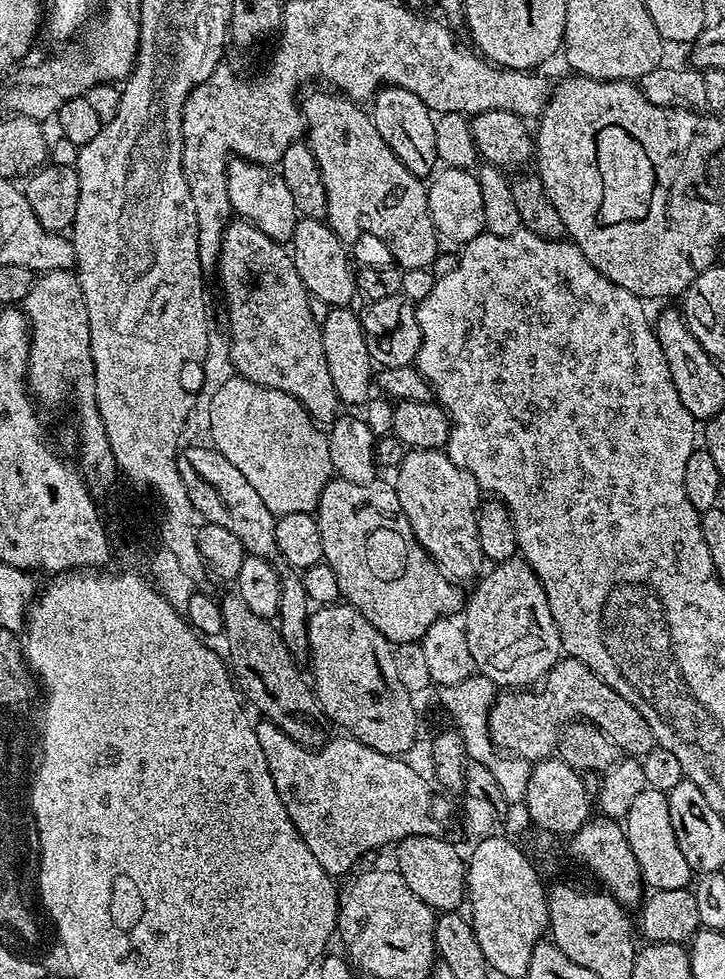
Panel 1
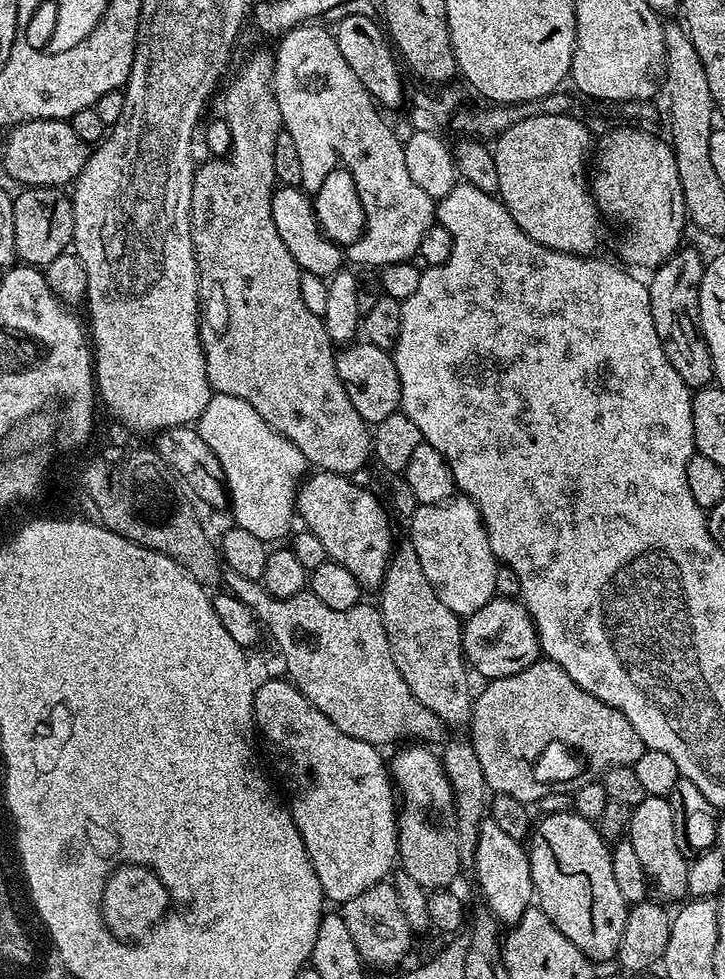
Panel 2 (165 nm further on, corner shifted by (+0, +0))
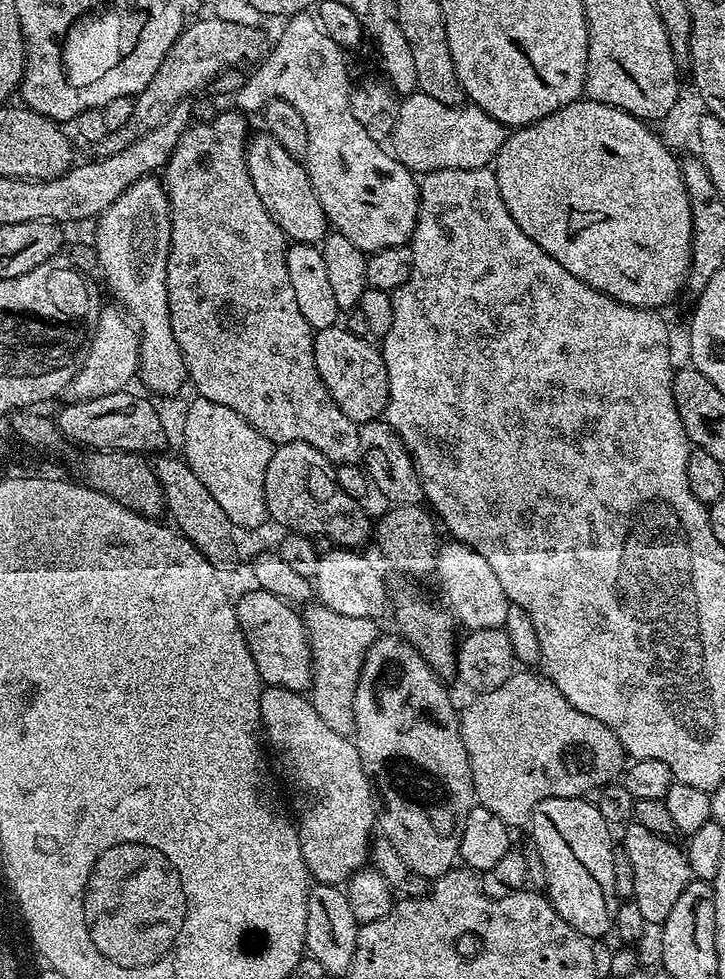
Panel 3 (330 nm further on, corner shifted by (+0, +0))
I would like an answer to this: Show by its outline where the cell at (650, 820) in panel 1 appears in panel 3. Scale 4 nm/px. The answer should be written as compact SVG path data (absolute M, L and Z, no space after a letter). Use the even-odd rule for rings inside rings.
M633 823L628 830L624 836L622 851L630 856L630 863L634 866L634 902L638 910L642 910L642 918L646 918L648 925L663 925L670 910L674 910L674 902L682 898L682 894L694 879L688 853L681 845L679 848L672 844L676 842L669 837L650 834L650 830L646 830L641 824Z

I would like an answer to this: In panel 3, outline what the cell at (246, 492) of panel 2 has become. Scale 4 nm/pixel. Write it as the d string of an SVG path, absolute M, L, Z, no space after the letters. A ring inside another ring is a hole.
M199 398L193 401L184 416L183 459L187 460L194 474L202 478L202 486L214 494L218 506L226 510L226 518L230 518L237 529L258 527L268 516L264 479L274 445L258 434L246 418L230 410L230 406L218 406L218 402Z

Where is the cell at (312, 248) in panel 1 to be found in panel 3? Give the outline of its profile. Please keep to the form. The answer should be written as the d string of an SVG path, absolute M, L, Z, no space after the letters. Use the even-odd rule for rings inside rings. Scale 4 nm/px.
M267 134L253 135L248 142L248 173L250 182L254 182L254 190L258 190L258 198L262 198L262 206L278 222L289 241L298 244L319 245L330 231L328 215L322 210L318 198L312 189L307 167L301 161L286 154L273 136Z

